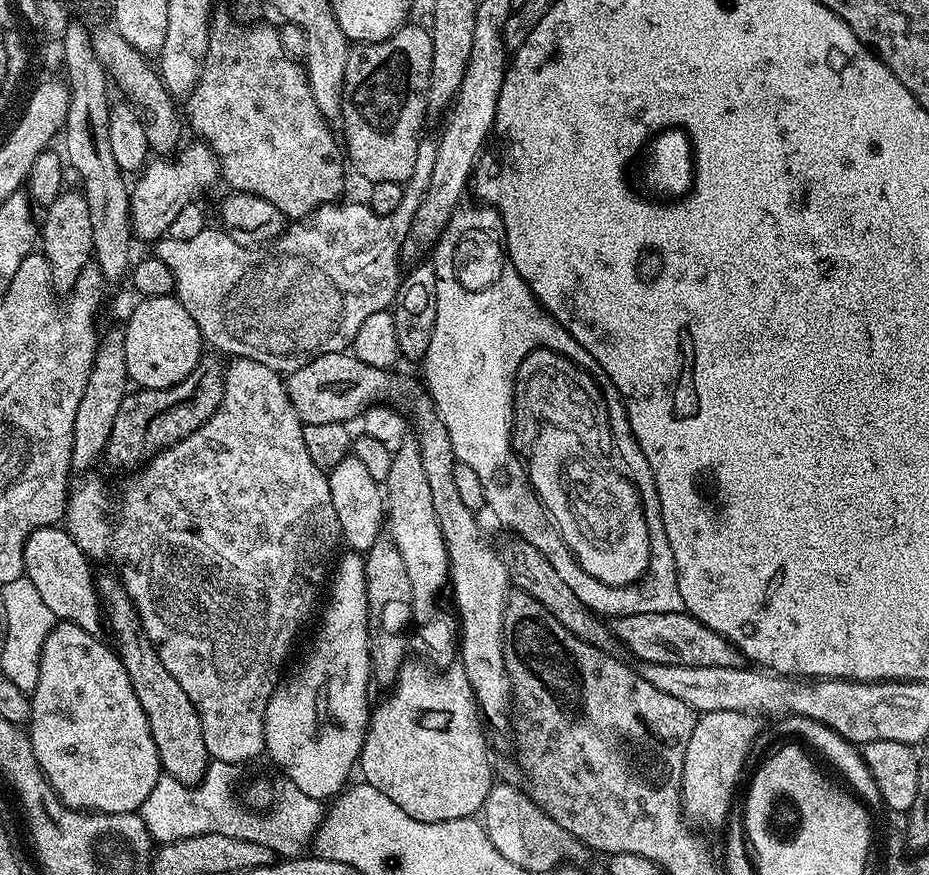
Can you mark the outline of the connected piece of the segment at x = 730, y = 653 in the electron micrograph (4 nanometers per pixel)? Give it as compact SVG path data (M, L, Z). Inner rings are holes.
M647 612L629 616L613 616L610 620L612 635L624 644L640 660L649 666L658 664L681 664L682 666L745 667L744 655L731 644L721 632L698 622L687 612Z

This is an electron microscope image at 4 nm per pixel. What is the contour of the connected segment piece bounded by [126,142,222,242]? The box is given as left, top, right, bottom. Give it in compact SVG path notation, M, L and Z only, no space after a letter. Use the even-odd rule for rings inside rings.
M207 143L192 144L189 148L181 147L171 158L152 158L144 165L142 171L135 177L136 185L133 183L130 188L130 199L126 205L126 216L130 221L131 231L135 239L149 240L155 242L165 235L174 222L174 218L188 204L197 199L199 192L204 192L215 180L219 181L222 176L222 165L219 156L212 151Z

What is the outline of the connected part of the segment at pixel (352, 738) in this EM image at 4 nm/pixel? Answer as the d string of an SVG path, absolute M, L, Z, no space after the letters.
M351 550L345 553L335 561L330 576L332 597L324 613L323 608L319 613L320 629L300 669L288 681L285 679L272 688L264 719L266 756L288 775L289 785L321 802L327 801L327 796L336 798L345 791L348 775L357 767L370 719L370 611L365 557Z

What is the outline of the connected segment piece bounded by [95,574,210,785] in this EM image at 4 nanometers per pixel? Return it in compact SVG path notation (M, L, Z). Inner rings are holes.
M119 575L95 577L96 594L100 601L106 628L112 631L116 639L114 651L119 656L122 666L126 666L126 674L130 678L130 686L134 686L134 694L149 718L154 744L160 755L160 767L165 773L187 785L199 784L209 775L210 757L206 750L206 742L202 738L202 722L196 713L194 702L186 698L186 690L178 686L178 682L162 666L162 658L158 658L156 647L144 633L144 624L140 620L140 612L130 598L124 581Z

